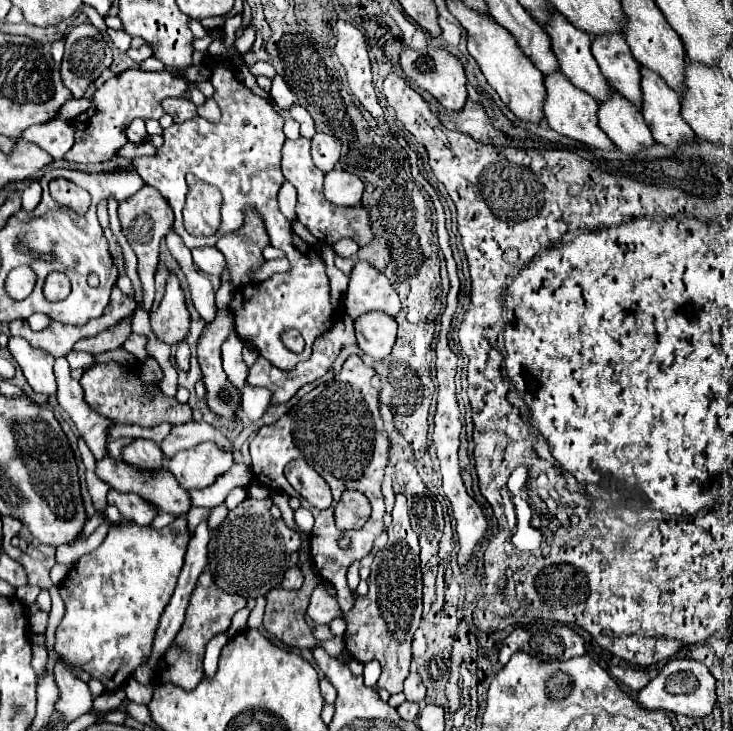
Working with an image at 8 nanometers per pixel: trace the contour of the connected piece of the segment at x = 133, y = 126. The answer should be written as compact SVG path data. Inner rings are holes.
M133 120L127 128L127 138L129 142L143 142L147 136L147 130L145 130L145 122L143 120Z

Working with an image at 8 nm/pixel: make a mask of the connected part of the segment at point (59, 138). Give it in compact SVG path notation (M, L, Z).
M49 120L47 124L35 124L21 134L23 140L41 146L53 158L61 158L73 146L71 122L69 120Z

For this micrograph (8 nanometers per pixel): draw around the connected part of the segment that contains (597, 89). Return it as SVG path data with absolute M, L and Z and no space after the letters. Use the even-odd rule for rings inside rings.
M555 12L555 18L551 18L551 22L547 26L543 26L551 38L551 48L559 60L559 70L561 74L565 74L577 88L585 90L587 94L591 94L599 104L607 102L607 98L611 98L611 84L607 82L607 78L603 76L603 72L599 70L599 64L595 64L595 56L591 54L591 36L577 30L571 22L567 22L567 18L563 18L559 12Z

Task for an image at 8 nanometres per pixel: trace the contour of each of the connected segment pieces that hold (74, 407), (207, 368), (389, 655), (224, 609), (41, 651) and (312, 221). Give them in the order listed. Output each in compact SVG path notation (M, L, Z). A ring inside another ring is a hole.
M65 356L55 358L55 378L57 378L57 402L59 406L71 416L75 422L81 438L87 442L91 452L97 460L101 460L107 454L107 436L105 430L111 424L111 420L97 414L87 402L83 388L77 380L71 378L71 368Z
M219 310L217 312L217 322L211 322L211 324L205 324L201 336L199 336L199 342L197 342L197 358L199 358L199 364L201 364L201 372L203 372L203 382L205 382L205 388L207 388L207 406L215 412L215 414L221 414L221 416L227 416L227 418L235 418L235 410L239 406L239 394L237 390L231 386L231 382L227 380L227 374L223 372L223 366L221 366L221 344L227 340L227 336L235 332L235 320L233 320L233 314L227 310Z
M403 494L395 496L395 508L391 512L393 522L389 524L389 540L383 550L375 554L371 564L371 576L367 580L369 594L359 596L355 602L355 610L351 614L343 614L335 598L329 594L323 584L318 584L311 594L311 604L307 608L307 616L317 624L328 625L335 618L345 618L345 648L347 652L359 660L379 660L383 674L377 682L377 688L385 688L391 694L403 690L403 680L409 674L411 662L411 642L413 634L421 622L423 610L423 582L421 582L421 566L419 566L419 544L417 534L411 530L407 498ZM387 620L389 622L387 622Z
M203 572L199 576L197 586L193 590L193 596L189 600L187 616L185 616L185 622L183 622L181 630L177 632L173 644L167 648L167 652L157 662L159 668L155 670L155 680L179 686L183 690L193 690L203 678L203 656L205 656L207 642L213 636L227 632L229 626L231 626L233 614L241 608L245 608L245 598L243 596L227 594L225 590L221 590L215 584L209 572Z
M33 646L33 670L37 672L37 676L41 678L47 672L47 650L41 646Z
M285 140L283 146L283 174L285 178L297 188L297 220L321 242L335 244L341 238L351 238L357 242L357 246L367 246L373 242L375 234L371 228L371 216L363 206L355 206L351 210L337 206L333 202L327 202L323 196L323 172L313 164L309 154L309 140Z

